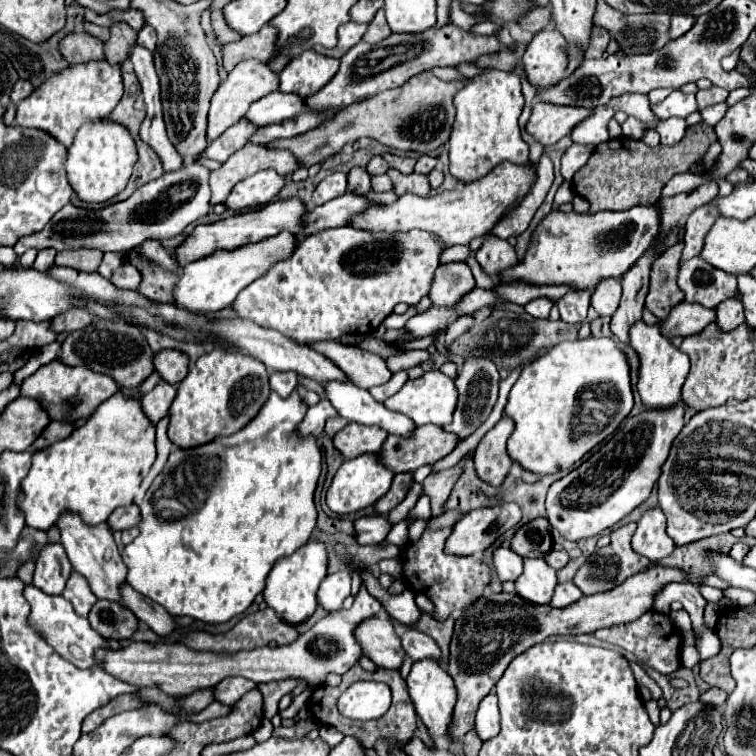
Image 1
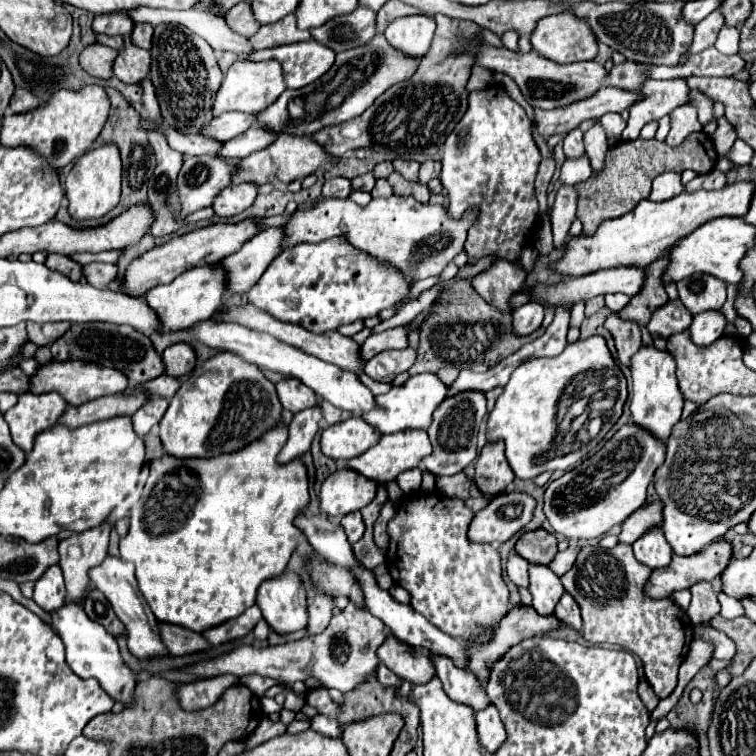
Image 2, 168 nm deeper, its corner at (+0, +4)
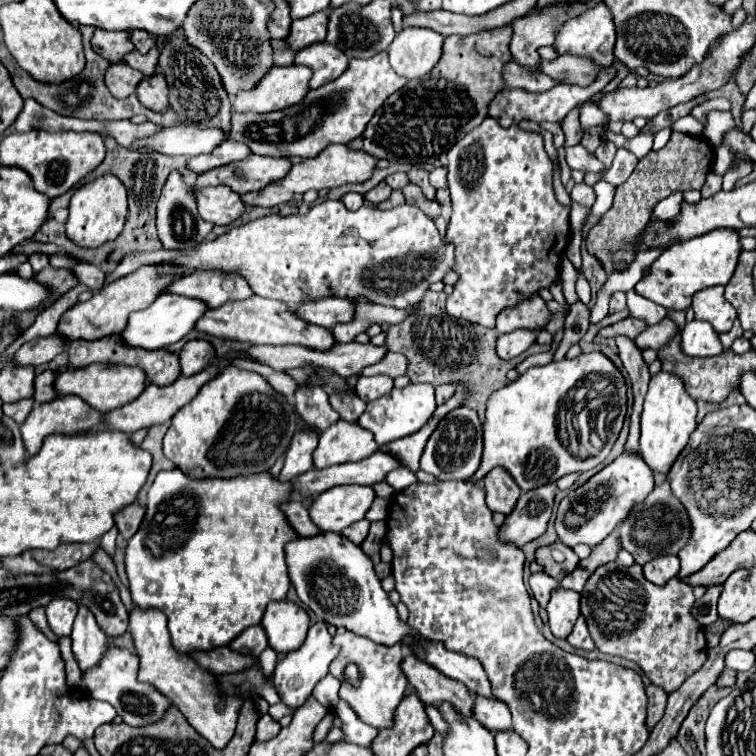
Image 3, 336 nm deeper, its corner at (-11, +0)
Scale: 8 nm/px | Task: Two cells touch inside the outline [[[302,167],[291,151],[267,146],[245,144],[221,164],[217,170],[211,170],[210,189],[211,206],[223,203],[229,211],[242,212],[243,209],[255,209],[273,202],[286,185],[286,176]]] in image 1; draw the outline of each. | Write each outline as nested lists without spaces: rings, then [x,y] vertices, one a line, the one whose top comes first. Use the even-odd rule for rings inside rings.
[[[247,143],[221,164],[219,169],[211,170],[211,206],[223,203],[237,182],[258,171],[272,169],[278,176],[289,176],[299,167],[302,165],[291,151]]]
[[[272,169],[258,171],[233,186],[223,205],[229,211],[242,212],[243,209],[255,209],[273,202],[286,185],[286,176],[278,176]]]

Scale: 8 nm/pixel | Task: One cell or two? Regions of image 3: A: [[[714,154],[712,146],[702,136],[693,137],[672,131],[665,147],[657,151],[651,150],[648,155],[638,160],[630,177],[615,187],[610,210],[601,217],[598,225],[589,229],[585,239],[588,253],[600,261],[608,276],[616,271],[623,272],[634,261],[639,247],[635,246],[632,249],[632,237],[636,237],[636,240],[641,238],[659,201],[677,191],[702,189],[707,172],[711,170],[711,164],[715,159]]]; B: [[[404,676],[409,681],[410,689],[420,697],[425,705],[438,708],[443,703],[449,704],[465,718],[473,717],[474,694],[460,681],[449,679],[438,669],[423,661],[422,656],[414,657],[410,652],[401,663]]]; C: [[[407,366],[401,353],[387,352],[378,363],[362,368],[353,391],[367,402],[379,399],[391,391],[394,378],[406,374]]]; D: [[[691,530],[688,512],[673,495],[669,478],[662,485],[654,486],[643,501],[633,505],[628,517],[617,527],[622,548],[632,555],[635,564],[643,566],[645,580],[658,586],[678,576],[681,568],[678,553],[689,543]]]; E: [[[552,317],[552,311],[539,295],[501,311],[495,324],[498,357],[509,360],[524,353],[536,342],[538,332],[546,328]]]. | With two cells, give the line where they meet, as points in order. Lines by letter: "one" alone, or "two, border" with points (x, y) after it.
A: one
B: one
C: two, border (360, 375), (383, 373), (387, 374), (392, 380)
D: two, border (677, 556), (656, 556), (642, 565)
E: two, border (537, 332), (534, 329), (522, 328), (497, 334)

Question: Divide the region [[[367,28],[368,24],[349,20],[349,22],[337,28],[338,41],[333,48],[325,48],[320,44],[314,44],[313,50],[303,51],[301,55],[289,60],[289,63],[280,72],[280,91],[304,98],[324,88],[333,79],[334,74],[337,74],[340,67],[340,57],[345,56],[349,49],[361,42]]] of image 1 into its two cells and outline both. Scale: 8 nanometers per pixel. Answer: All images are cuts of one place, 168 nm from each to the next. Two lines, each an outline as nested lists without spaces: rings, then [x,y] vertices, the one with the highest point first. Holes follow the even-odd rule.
[[[349,20],[337,28],[337,45],[333,48],[325,48],[320,44],[314,44],[313,50],[320,55],[326,55],[336,59],[345,56],[345,53],[360,43],[367,32],[368,24]]]
[[[314,50],[303,51],[280,72],[280,91],[307,97],[324,88],[340,67],[340,59],[320,55]]]

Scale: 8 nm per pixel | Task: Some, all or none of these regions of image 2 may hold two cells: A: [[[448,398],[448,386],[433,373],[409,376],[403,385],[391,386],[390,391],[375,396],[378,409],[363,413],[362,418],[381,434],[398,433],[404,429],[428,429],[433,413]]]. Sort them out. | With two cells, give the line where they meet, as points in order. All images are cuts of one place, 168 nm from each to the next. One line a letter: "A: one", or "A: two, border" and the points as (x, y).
A: one

